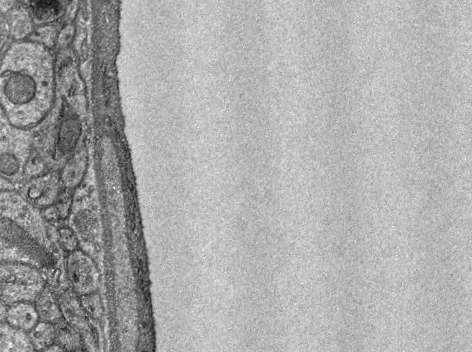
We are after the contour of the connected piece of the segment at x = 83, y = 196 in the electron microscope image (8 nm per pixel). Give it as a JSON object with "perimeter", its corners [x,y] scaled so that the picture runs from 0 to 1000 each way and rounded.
{"perimeter":[[[184,369],[178,412],[184,429],[184,472],[174,514],[153,540],[150,591],[138,625],[138,639],[155,656],[165,688],[165,707],[199,741],[210,773],[208,835],[216,864],[216,889],[231,889],[225,821],[216,588],[203,503],[199,392],[197,378],[189,375],[189,369]]]}

